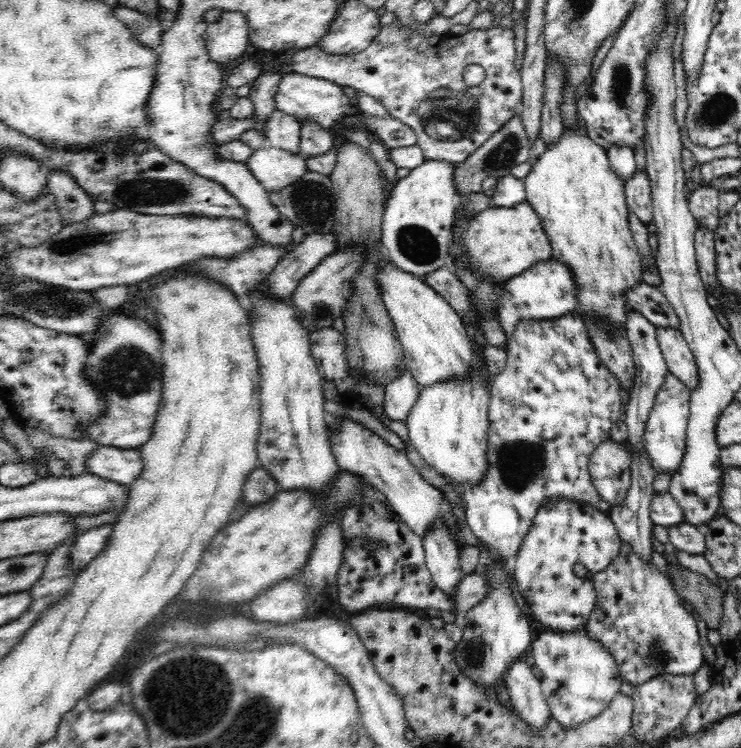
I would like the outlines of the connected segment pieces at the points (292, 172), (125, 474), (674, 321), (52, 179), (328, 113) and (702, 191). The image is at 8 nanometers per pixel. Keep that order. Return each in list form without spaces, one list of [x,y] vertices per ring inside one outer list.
[[[270,146],[253,150],[246,160],[247,167],[266,191],[279,190],[294,183],[307,169],[305,159]]]
[[[114,447],[101,448],[86,462],[88,474],[122,485],[131,486],[143,472],[141,450],[121,450]]]
[[[642,280],[627,288],[623,296],[625,304],[644,313],[654,326],[670,325],[679,328],[678,317],[660,288]]]
[[[51,169],[46,187],[58,201],[64,224],[81,221],[94,214],[93,199],[86,194],[70,171]]]
[[[297,73],[285,75],[278,84],[276,94],[273,96],[276,110],[286,115],[294,115],[298,122],[312,119],[329,130],[334,124],[342,126],[342,119],[352,112],[350,98],[342,93],[340,86],[321,79],[304,77]]]
[[[708,185],[697,186],[692,189],[689,203],[689,210],[697,222],[715,231],[718,220],[720,220],[719,207],[721,192],[715,187]]]

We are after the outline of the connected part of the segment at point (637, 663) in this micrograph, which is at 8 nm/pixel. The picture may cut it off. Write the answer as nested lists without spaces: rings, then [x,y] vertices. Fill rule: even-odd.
[[[622,541],[619,556],[602,572],[592,576],[597,601],[585,624],[590,637],[600,641],[618,663],[623,682],[638,686],[662,674],[686,674],[696,671],[704,662],[698,638],[698,625],[693,615],[684,607],[683,598],[677,594],[668,577],[651,560],[641,558],[627,542]]]

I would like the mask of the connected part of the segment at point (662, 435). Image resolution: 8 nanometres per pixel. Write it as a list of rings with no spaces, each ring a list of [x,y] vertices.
[[[667,372],[664,382],[656,391],[653,407],[649,412],[644,441],[657,475],[666,470],[676,474],[677,467],[682,462],[686,448],[690,393],[691,390],[670,372]]]

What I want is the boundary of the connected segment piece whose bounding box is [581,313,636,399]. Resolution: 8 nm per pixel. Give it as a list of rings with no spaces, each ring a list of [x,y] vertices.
[[[582,313],[581,317],[598,360],[618,381],[621,392],[628,399],[636,384],[636,363],[625,327],[592,313]]]

